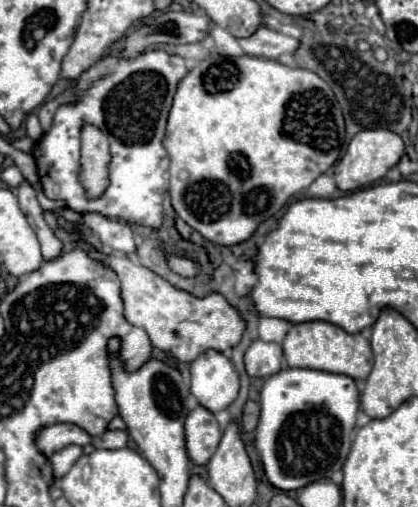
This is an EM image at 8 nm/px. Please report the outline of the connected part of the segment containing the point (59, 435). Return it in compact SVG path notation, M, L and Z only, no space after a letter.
M50 424L36 434L36 446L44 456L52 456L56 450L62 450L70 444L86 446L90 440L92 438L88 436L88 432L84 432L76 424Z

